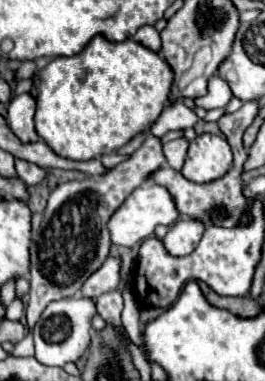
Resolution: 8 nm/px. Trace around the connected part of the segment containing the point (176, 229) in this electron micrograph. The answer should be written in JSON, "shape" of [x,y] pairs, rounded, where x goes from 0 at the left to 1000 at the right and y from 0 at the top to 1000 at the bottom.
{"shape":[[[672,575],[642,601],[634,617],[619,622],[619,643],[657,675],[709,669],[740,654],[740,638],[755,633],[770,612],[770,591],[755,575]]]}

